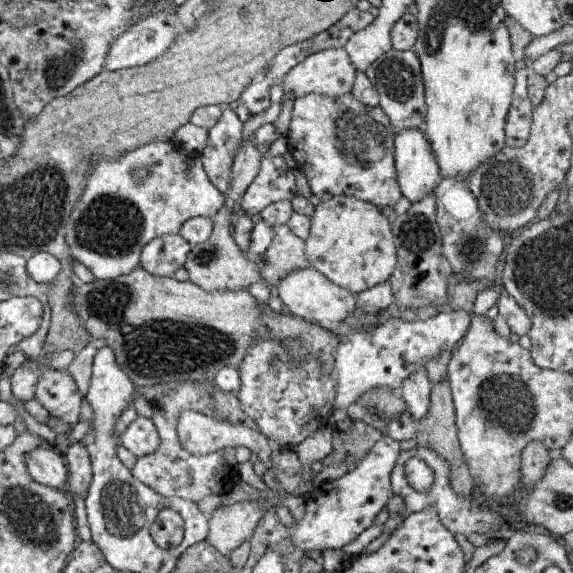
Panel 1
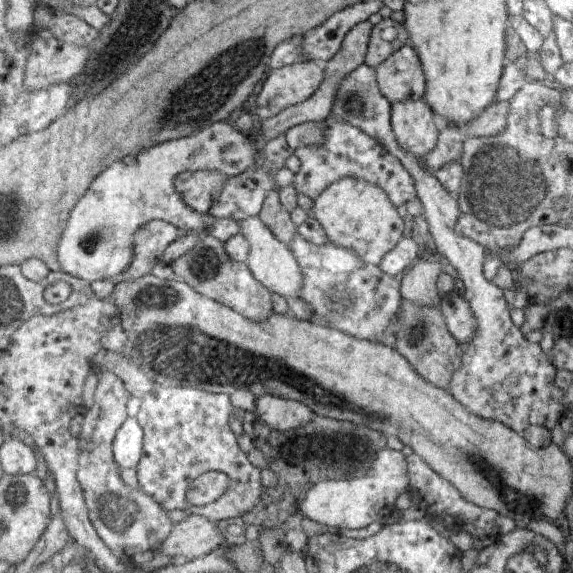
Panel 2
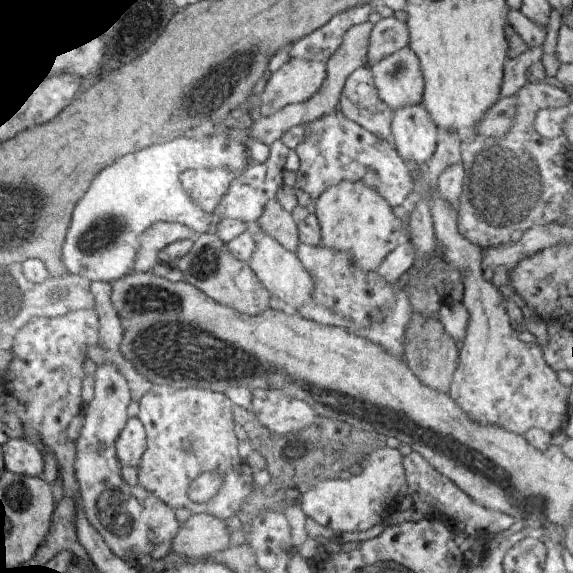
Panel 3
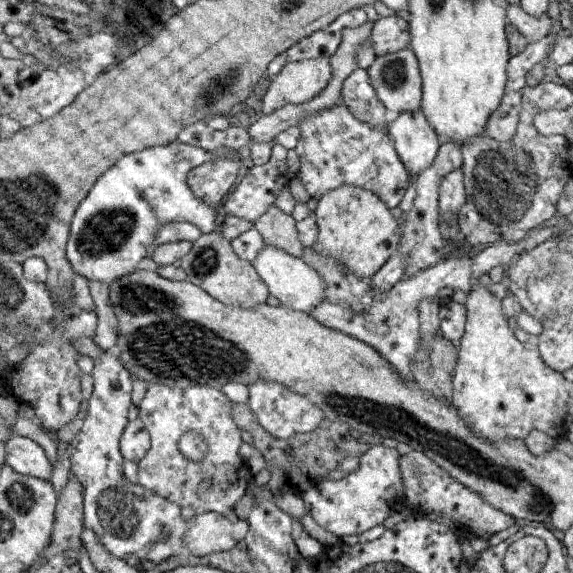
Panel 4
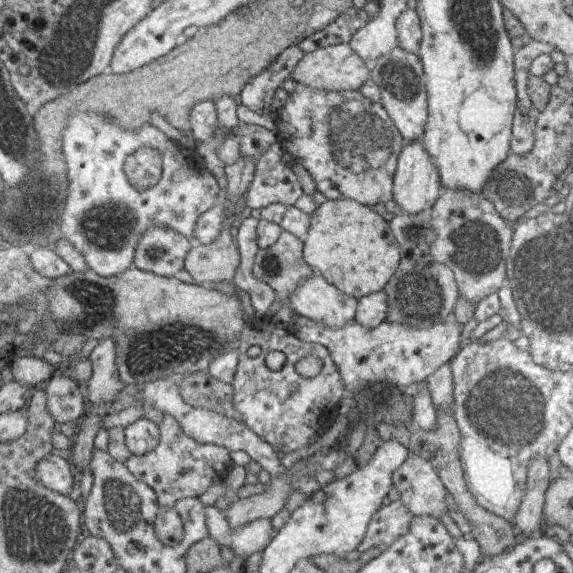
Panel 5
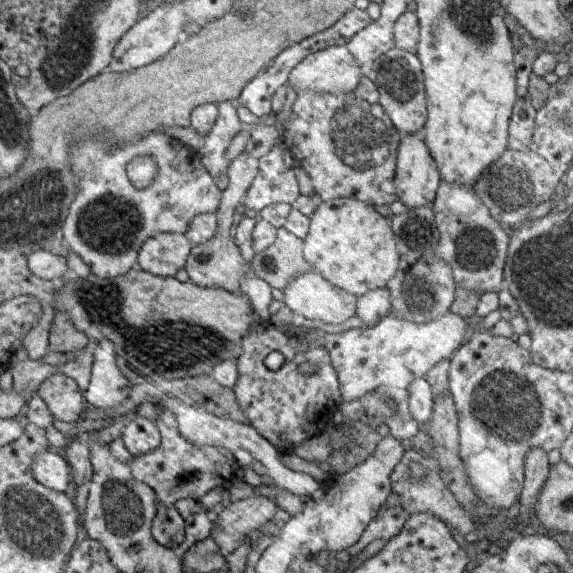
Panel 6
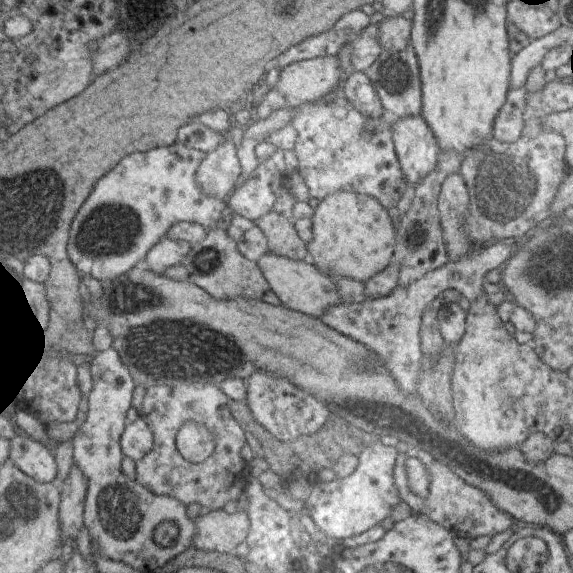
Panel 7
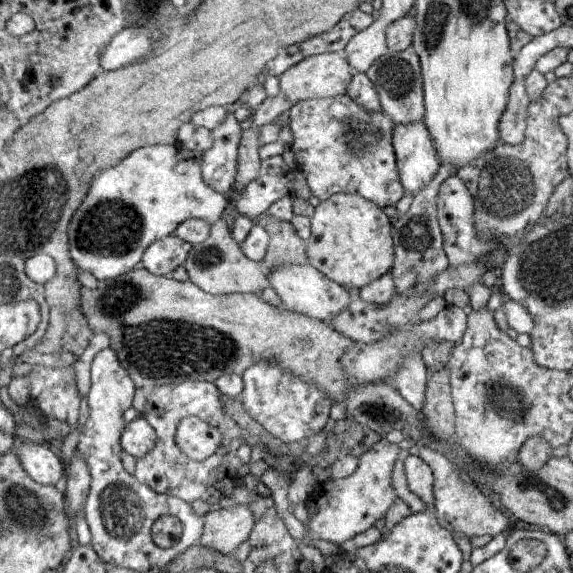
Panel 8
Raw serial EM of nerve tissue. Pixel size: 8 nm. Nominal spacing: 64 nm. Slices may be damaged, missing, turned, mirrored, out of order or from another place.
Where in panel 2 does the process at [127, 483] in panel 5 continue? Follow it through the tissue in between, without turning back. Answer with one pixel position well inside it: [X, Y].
[129, 522]

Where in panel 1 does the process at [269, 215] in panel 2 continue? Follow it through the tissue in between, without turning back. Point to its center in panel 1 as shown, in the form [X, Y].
[287, 253]

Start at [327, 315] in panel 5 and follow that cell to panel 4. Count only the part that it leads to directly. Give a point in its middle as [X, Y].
[291, 280]

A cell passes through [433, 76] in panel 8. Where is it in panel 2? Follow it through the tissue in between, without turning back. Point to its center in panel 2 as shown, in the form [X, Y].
[456, 16]

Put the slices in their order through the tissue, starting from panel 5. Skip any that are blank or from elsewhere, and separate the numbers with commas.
5, 6, 1, 8, 7, 4, 3, 2

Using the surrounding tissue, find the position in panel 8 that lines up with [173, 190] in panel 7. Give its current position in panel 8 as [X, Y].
[173, 190]

